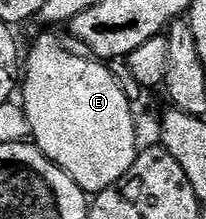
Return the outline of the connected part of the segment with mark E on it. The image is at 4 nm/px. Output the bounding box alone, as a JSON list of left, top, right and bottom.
[20,30,140,194]

